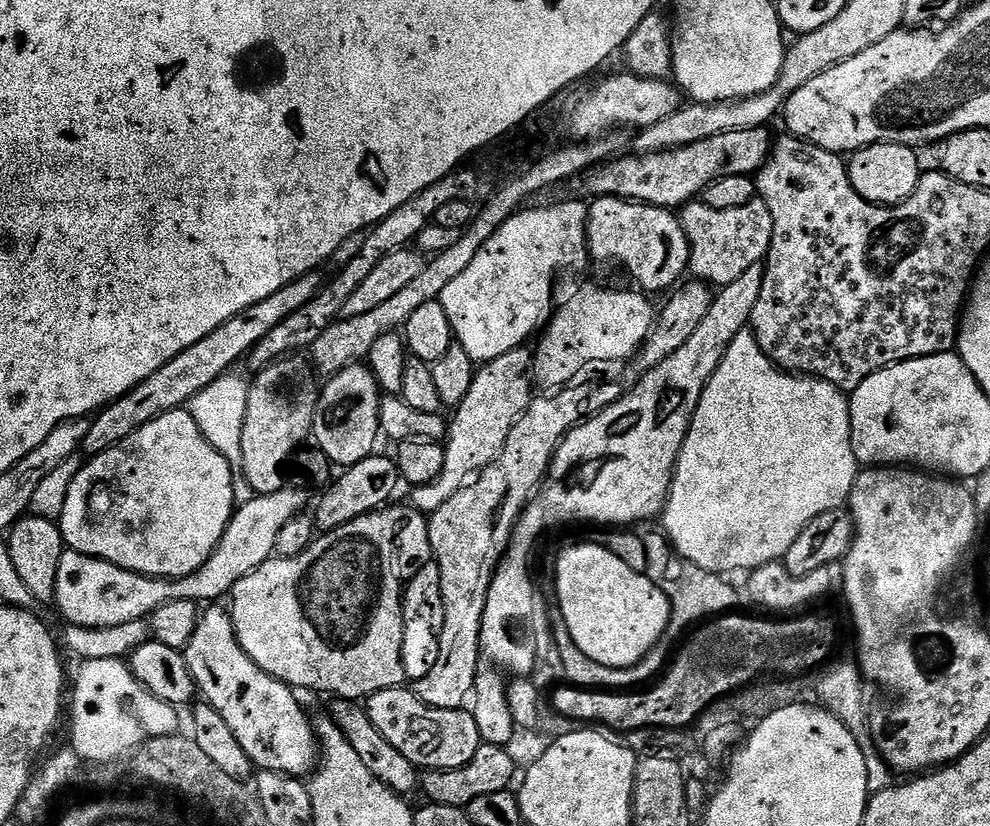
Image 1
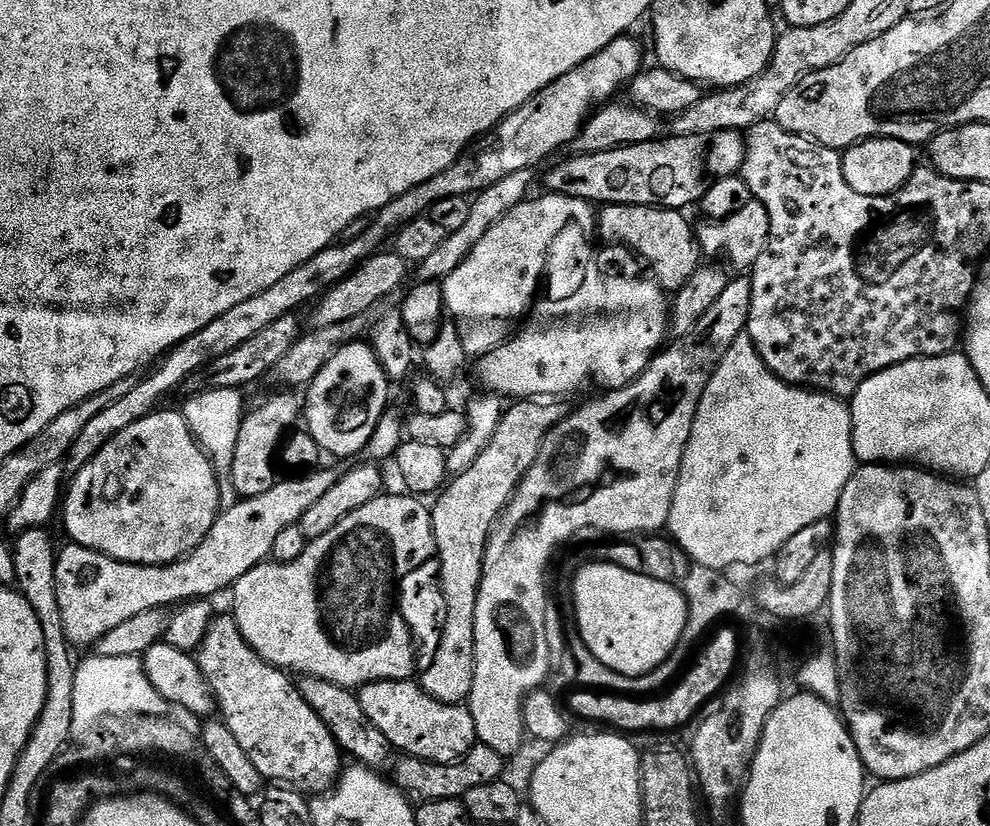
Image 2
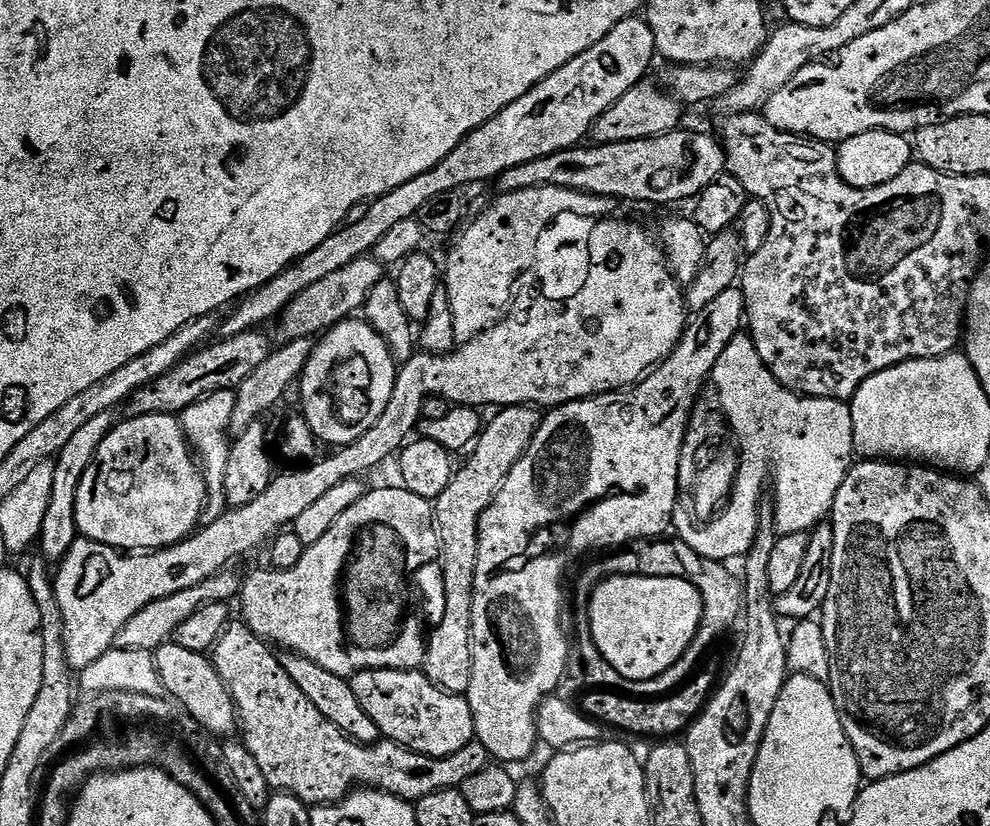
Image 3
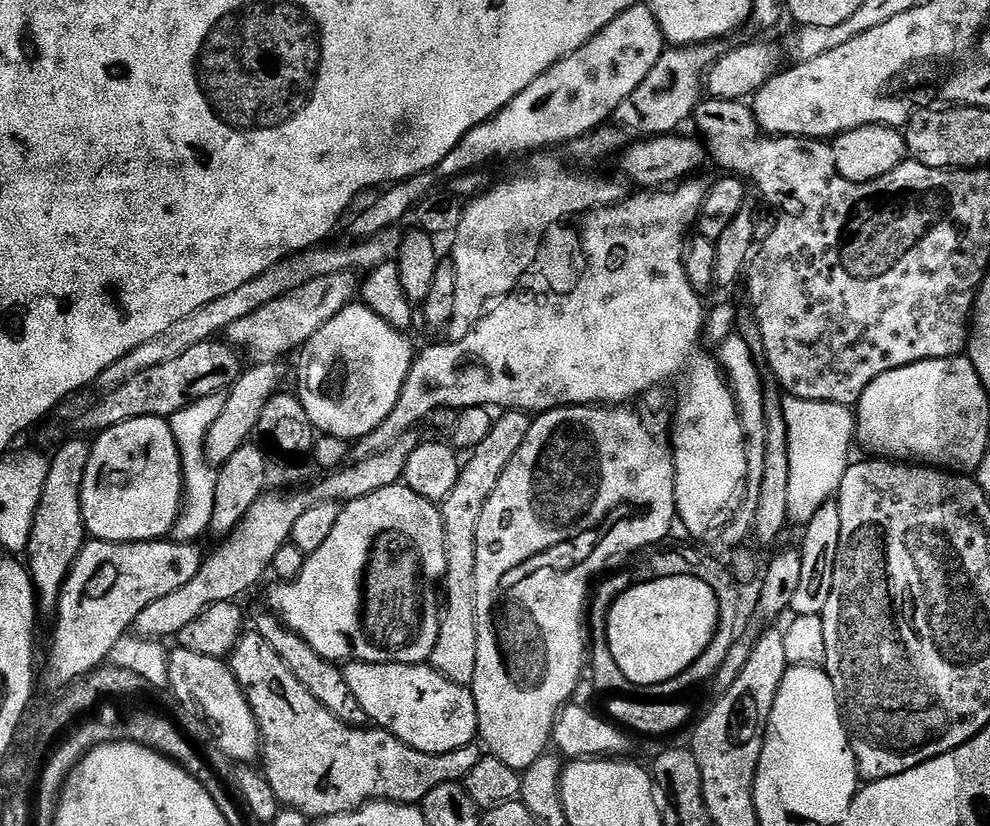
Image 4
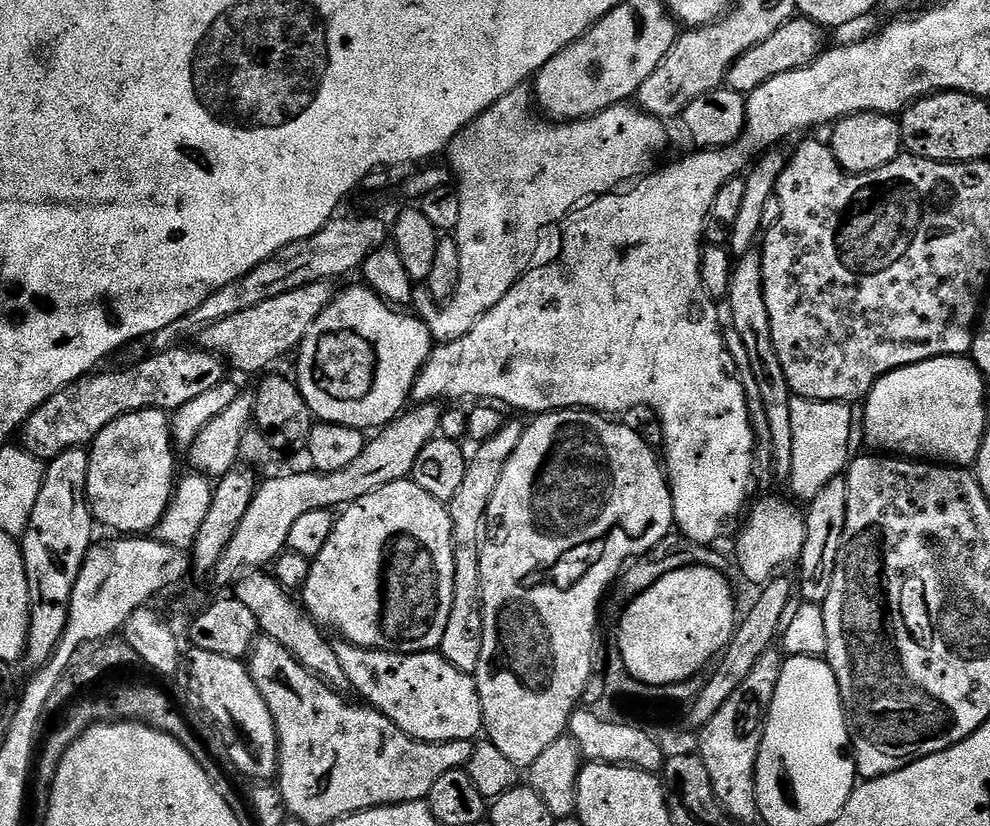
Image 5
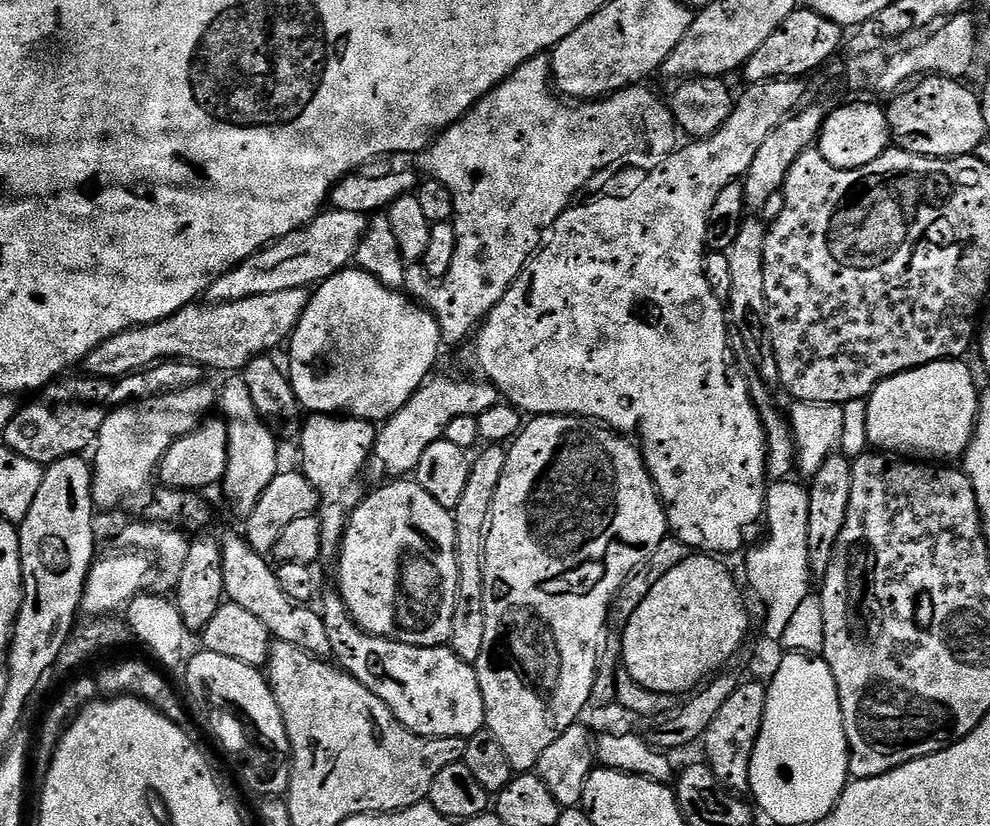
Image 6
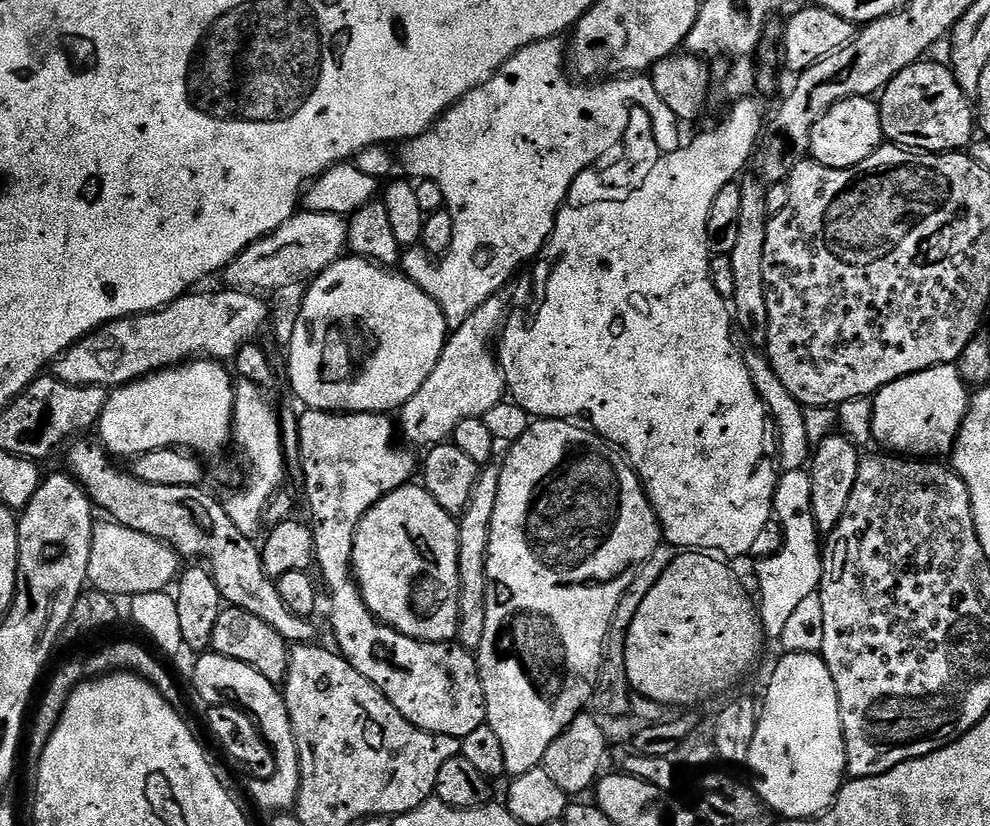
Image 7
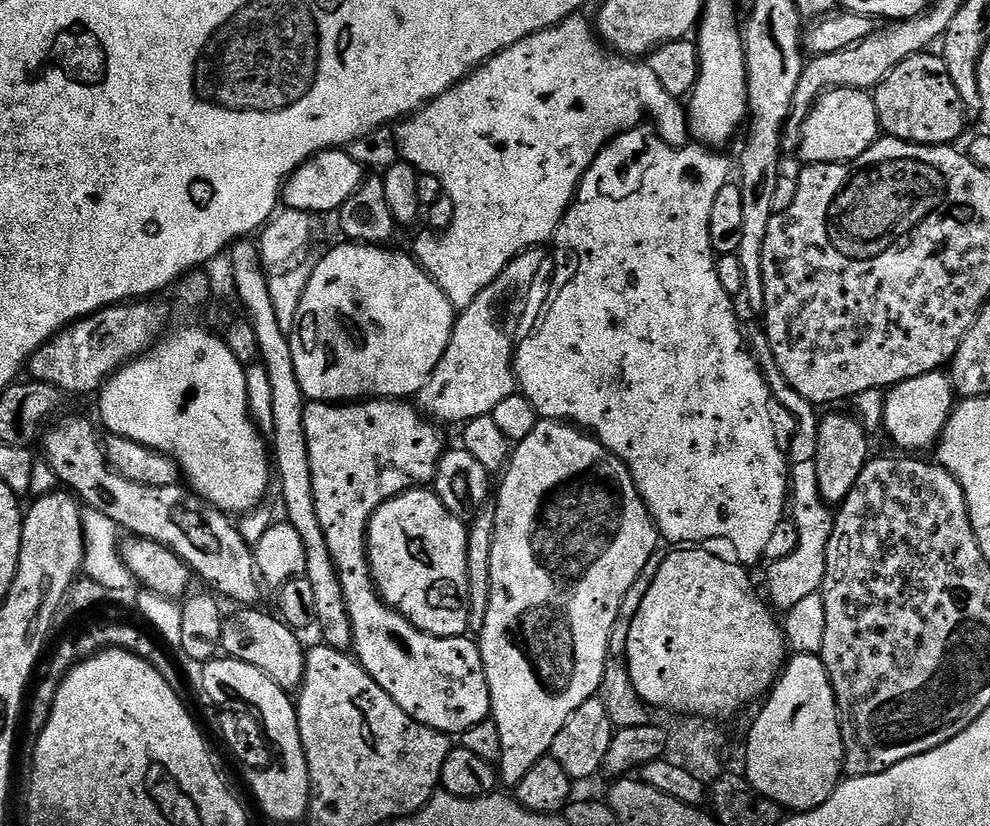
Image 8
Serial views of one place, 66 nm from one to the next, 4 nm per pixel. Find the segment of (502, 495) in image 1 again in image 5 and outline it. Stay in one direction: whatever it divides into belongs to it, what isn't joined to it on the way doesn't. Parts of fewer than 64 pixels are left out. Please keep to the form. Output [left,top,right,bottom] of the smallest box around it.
[438,419,525,673]

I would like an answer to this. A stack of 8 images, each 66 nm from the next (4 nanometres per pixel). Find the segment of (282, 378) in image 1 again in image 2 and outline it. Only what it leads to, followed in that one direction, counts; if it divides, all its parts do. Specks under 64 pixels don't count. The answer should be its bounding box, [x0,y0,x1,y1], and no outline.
[230,390,302,498]

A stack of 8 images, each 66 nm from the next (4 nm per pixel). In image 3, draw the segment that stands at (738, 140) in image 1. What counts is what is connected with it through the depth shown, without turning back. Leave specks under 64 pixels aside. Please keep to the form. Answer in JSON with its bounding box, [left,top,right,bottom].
[530,131,726,204]

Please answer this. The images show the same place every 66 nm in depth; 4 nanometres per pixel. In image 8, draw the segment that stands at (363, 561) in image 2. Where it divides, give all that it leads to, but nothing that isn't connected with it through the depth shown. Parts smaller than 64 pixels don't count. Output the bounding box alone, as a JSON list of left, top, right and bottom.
[368,487,469,636]

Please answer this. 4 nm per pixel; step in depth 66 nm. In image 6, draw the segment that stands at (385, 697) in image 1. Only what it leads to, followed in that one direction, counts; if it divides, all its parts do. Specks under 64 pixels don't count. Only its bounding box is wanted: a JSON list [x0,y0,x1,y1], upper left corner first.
[322,590,485,740]

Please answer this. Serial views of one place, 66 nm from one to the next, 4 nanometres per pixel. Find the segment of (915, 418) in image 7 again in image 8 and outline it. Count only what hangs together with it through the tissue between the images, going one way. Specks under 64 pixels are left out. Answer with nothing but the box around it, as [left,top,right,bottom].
[883,371,954,454]

